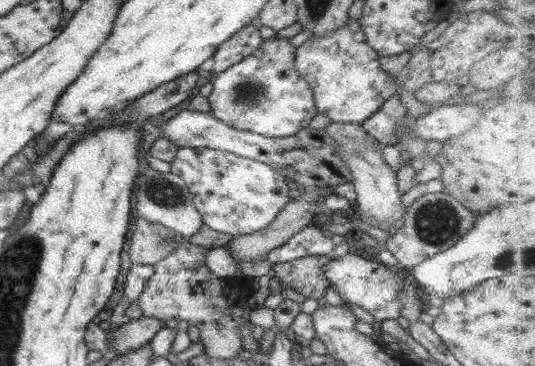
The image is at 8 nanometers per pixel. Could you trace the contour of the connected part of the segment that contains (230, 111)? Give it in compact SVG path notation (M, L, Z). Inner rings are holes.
M275 34L272 38L265 39L256 51L245 59L237 62L225 71L212 76L213 90L208 96L211 114L225 125L233 129L258 133L263 137L282 138L295 135L311 123L311 119L318 113L314 102L314 93L311 86L296 70L294 53L296 47L291 44L288 37Z

